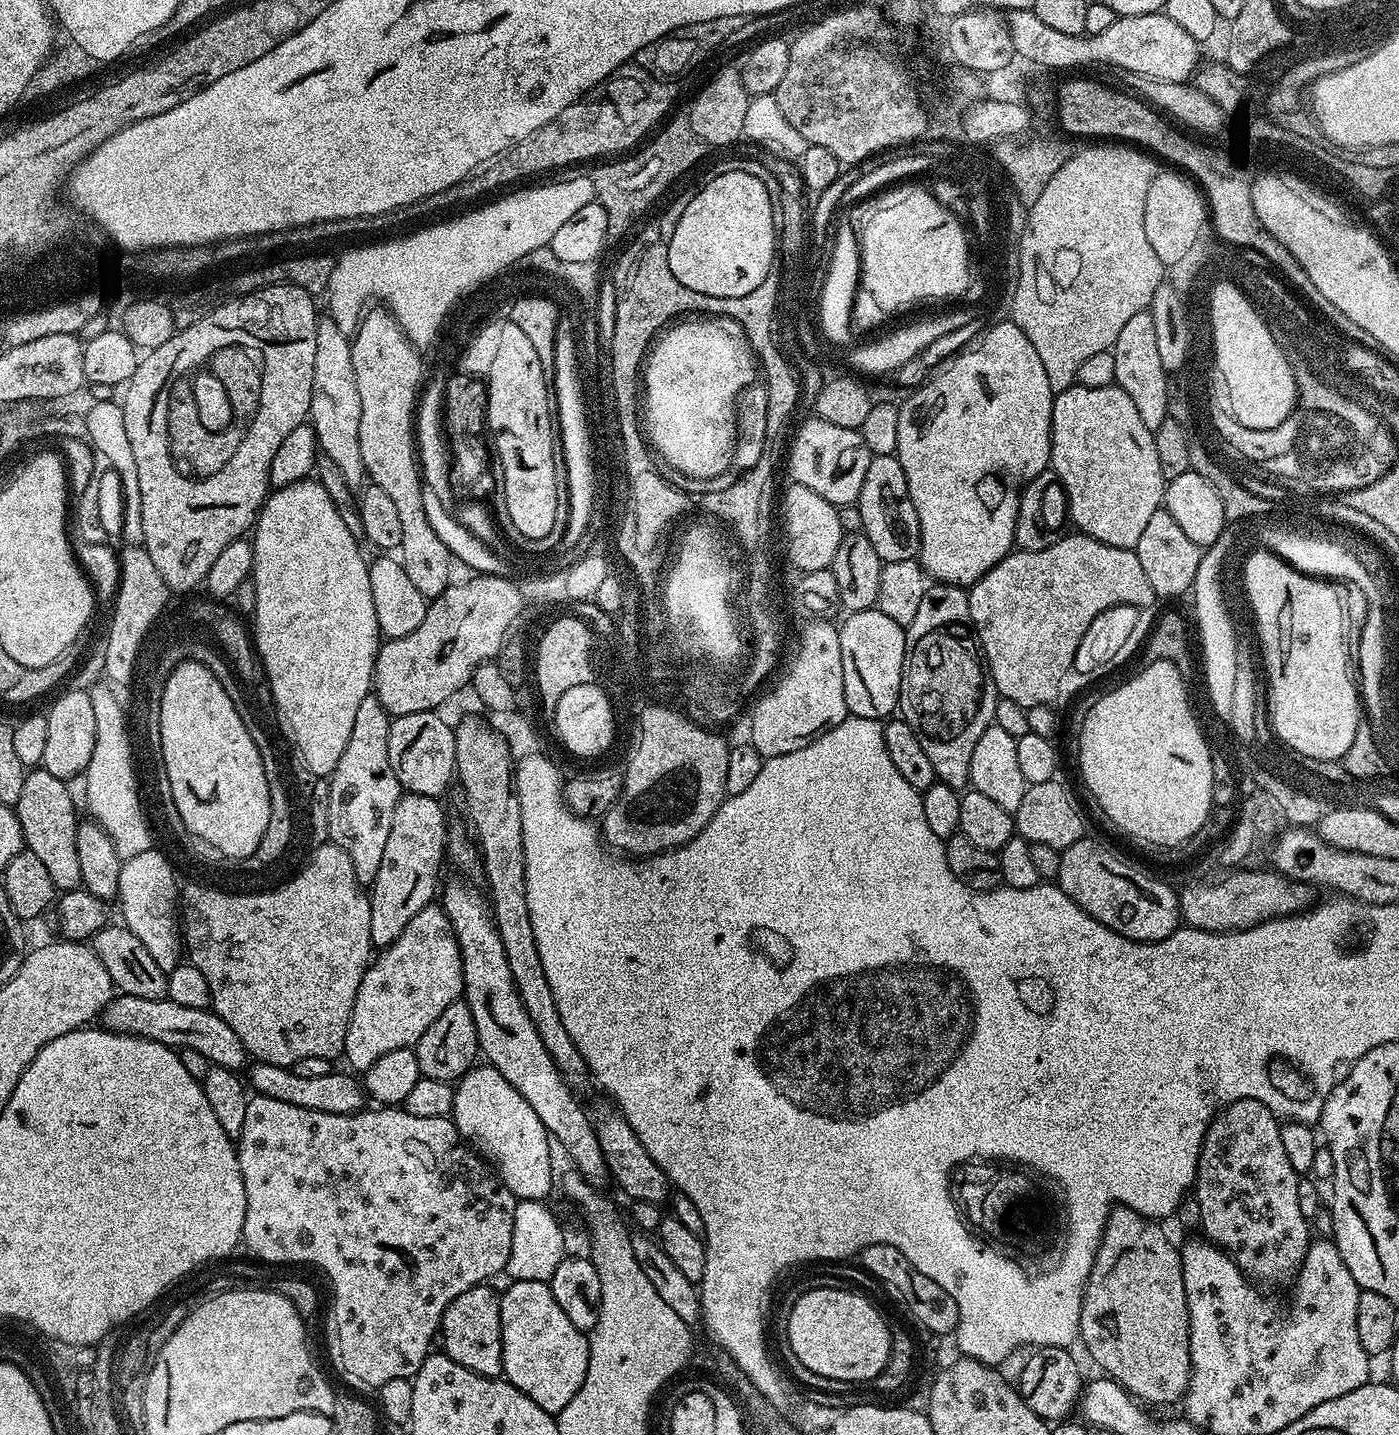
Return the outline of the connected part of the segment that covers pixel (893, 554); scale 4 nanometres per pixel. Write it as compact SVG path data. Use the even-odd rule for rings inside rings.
M895 454L873 456L870 466L866 466L866 476L862 478L862 490L855 503L862 516L862 531L870 538L878 558L884 564L916 560L920 551L920 523L910 502L910 490L906 486L906 474L902 474L902 462Z

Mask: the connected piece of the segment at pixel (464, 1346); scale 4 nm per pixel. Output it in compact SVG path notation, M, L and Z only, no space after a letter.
M479 1284L466 1294L458 1294L454 1302L450 1302L440 1320L439 1339L444 1339L442 1351L458 1366L466 1366L466 1370L474 1370L479 1376L499 1377L504 1371L502 1366L502 1322L500 1321L499 1291L495 1292L488 1284Z

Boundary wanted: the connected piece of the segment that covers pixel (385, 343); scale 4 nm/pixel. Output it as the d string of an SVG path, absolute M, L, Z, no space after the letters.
M372 306L365 311L360 318L360 324L356 328L354 335L351 337L352 358L354 364L354 378L358 382L358 399L362 402L362 422L358 426L358 442L360 443L360 453L362 454L362 462L364 463L364 471L367 479L371 483L382 486L382 491L390 497L393 504L396 505L396 510L399 515L400 524L402 525L402 542L398 549L398 559L400 564L406 570L406 574L414 581L414 586L418 586L418 590L422 590L422 594L429 598L440 596L447 590L450 574L450 562L454 559L451 552L446 550L446 546L442 546L442 542L438 538L438 534L434 534L433 528L430 526L430 521L426 518L426 509L422 506L422 490L425 488L425 483L421 479L421 467L417 455L417 439L414 431L416 422L416 413L418 411L418 393L422 388L422 379L420 375L423 374L424 368L420 365L421 353L418 351L415 344L408 339L408 335L402 330L402 326L392 317L391 312L383 306Z

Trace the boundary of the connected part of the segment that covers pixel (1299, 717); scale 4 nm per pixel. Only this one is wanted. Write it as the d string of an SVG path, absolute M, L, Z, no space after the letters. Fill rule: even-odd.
M1253 551L1250 556L1244 562L1243 568L1243 591L1248 591L1248 604L1252 607L1252 612L1256 615L1256 628L1260 631L1260 644L1264 647L1264 664L1268 667L1268 686L1266 685L1266 701L1267 701L1267 715L1270 717L1270 725L1272 731L1275 733L1275 738L1280 741L1282 745L1285 745L1294 750L1298 750L1298 754L1306 754L1310 758L1318 758L1319 760L1334 760L1339 761L1346 754L1348 749L1350 749L1350 744L1354 742L1355 734L1362 724L1362 700L1358 695L1358 680L1354 675L1354 624L1352 628L1352 612L1350 609L1344 605L1344 600L1340 597L1340 592L1335 583L1329 582L1324 578L1317 578L1311 574L1305 574L1301 569L1293 568L1287 563L1287 561L1280 559L1279 556L1273 555L1269 551Z

